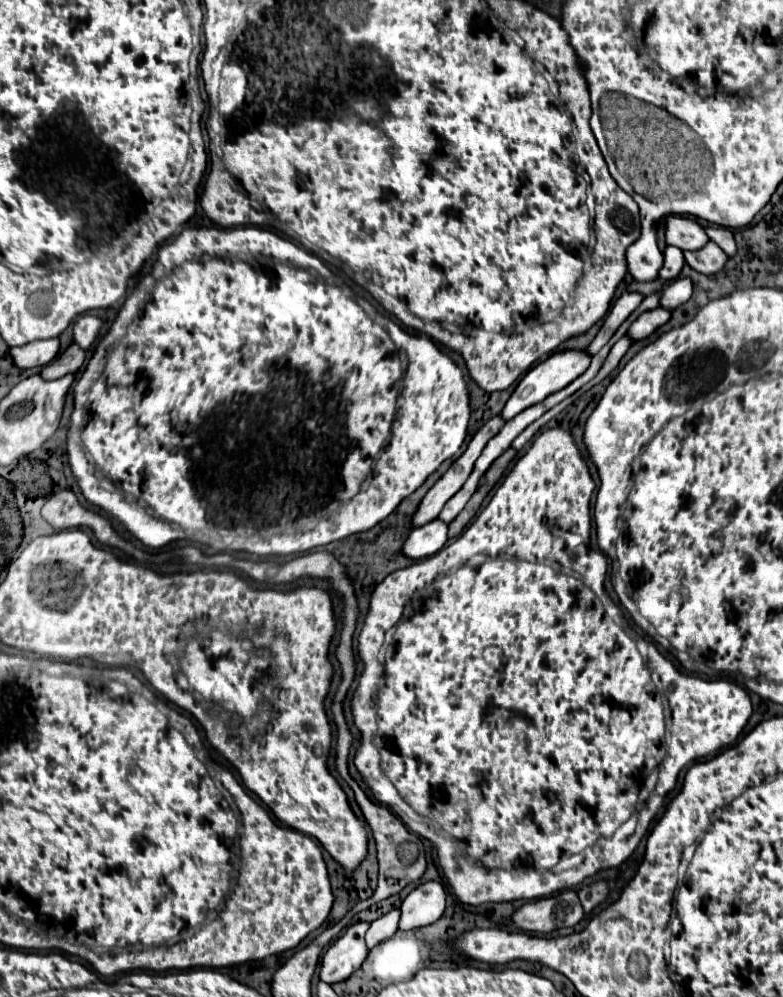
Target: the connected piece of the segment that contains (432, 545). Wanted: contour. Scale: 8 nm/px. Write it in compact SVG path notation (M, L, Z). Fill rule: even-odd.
M436 518L420 528L414 528L408 536L408 540L404 542L402 552L408 558L420 560L426 556L436 554L438 550L442 550L442 546L448 542L448 522Z

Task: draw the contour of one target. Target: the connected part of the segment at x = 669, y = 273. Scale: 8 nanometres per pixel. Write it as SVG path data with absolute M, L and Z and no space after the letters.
M666 246L666 250L664 250L664 266L660 270L660 280L670 282L670 280L678 278L682 266L684 266L682 250L676 248L676 246Z

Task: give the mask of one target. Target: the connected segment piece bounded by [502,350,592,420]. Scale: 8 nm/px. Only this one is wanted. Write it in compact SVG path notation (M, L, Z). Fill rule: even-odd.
M564 350L564 352L556 352L552 354L550 358L546 358L544 362L540 362L536 368L532 368L522 380L520 384L516 386L516 390L512 392L510 400L506 402L504 410L502 410L502 418L504 420L510 420L514 418L516 414L520 414L522 410L526 410L528 406L534 406L538 404L540 400L544 400L546 396L558 392L560 388L568 386L572 380L576 380L588 366L590 366L590 360L592 356L586 352L586 350Z

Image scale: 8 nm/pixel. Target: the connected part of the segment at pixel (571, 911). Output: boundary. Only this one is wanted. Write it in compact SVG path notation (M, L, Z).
M564 890L548 898L540 898L524 904L512 914L514 924L520 930L548 934L560 926L574 926L582 920L584 908L574 890Z

